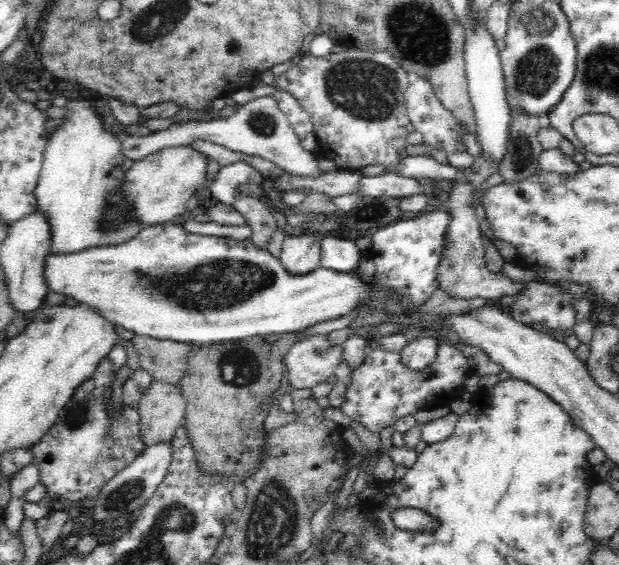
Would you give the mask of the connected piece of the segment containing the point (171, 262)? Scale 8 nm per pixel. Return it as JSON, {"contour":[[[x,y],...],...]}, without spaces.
{"contour":[[[174,222],[159,224],[159,226],[151,226],[149,228],[141,229],[135,236],[125,239],[120,243],[114,245],[105,245],[100,247],[89,247],[79,252],[71,252],[71,254],[54,254],[49,253],[47,258],[43,260],[43,280],[47,285],[47,290],[55,292],[55,294],[63,294],[67,298],[67,303],[72,303],[77,306],[86,306],[99,316],[102,316],[107,322],[121,326],[133,334],[141,336],[149,336],[159,340],[174,340],[183,344],[191,345],[214,345],[215,343],[239,340],[248,336],[257,337],[259,334],[283,334],[283,333],[297,333],[303,328],[312,327],[317,322],[333,320],[342,314],[352,310],[355,306],[361,306],[363,298],[369,294],[368,285],[373,285],[371,306],[385,310],[385,312],[404,314],[410,317],[412,310],[402,310],[402,306],[398,306],[394,302],[394,296],[390,290],[386,288],[378,288],[374,282],[364,282],[359,277],[351,277],[349,273],[337,273],[326,268],[318,267],[313,270],[311,274],[305,276],[291,276],[281,266],[280,260],[273,258],[270,253],[263,253],[257,249],[247,240],[233,240],[232,238],[221,236],[207,236],[198,235],[187,232],[183,229],[183,224],[176,225]]]}

